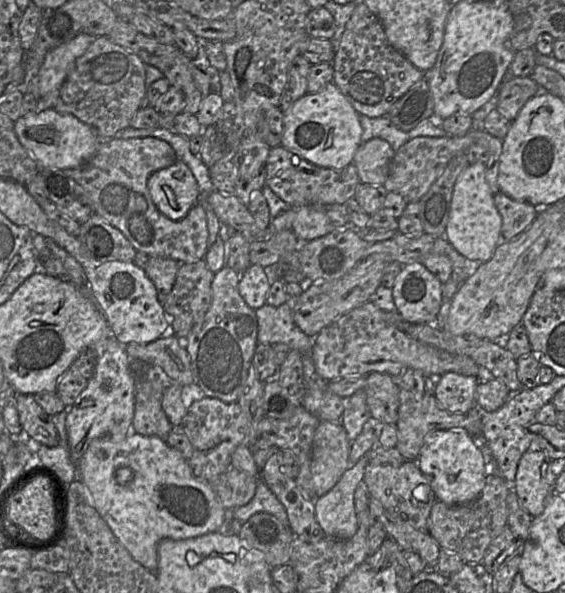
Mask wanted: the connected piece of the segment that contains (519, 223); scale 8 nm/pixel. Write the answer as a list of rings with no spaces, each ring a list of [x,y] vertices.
[[[501,191],[494,196],[494,201],[502,217],[502,236],[507,242],[530,227],[541,210],[529,203],[513,200]]]

